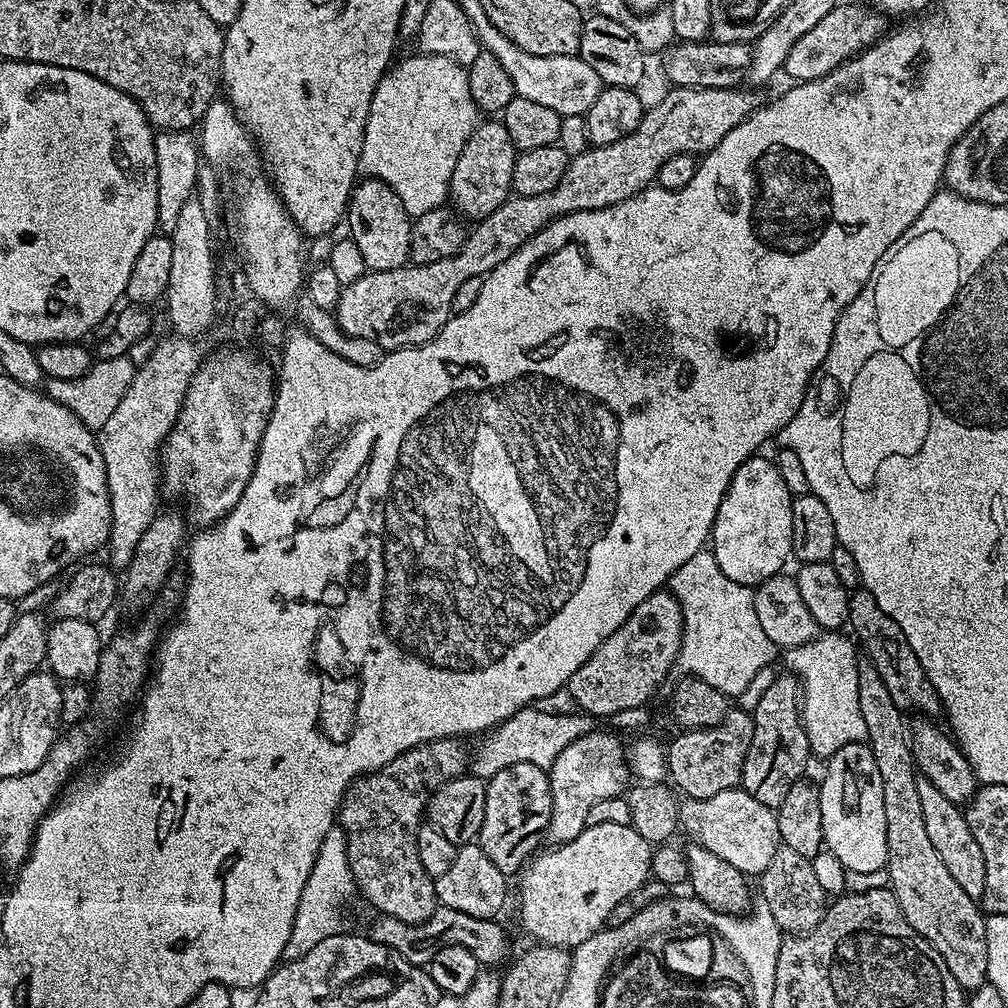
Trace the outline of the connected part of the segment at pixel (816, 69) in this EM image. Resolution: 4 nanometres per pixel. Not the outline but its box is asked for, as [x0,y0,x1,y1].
[783,3,886,83]

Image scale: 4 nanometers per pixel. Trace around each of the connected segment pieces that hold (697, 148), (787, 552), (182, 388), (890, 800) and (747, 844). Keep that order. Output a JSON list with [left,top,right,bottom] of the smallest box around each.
[[334,86,762,350],[710,454,792,586],[97,335,206,572],[857,658,988,990],[679,786,781,878]]

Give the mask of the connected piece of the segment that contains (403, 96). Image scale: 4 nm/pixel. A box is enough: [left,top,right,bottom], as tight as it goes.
[360,55,478,218]

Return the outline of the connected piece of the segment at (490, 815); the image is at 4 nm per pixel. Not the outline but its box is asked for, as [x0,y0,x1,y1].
[478,762,552,874]

